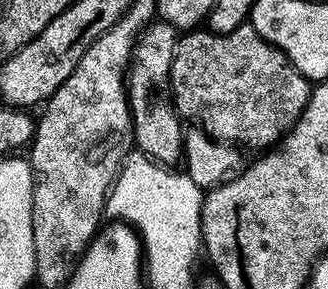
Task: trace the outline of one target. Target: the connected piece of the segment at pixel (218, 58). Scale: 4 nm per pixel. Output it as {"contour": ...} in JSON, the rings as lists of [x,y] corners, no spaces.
{"contour":[[[252,25],[240,27],[226,35],[217,35],[208,29],[194,29],[182,34],[171,61],[169,91],[177,114],[182,120],[189,122],[190,119],[193,122],[190,124],[196,125],[210,139],[220,139],[222,143],[240,145],[242,148],[269,149],[280,143],[309,104],[310,90],[310,80],[305,79],[295,65],[291,65],[279,48],[259,37]]]}

